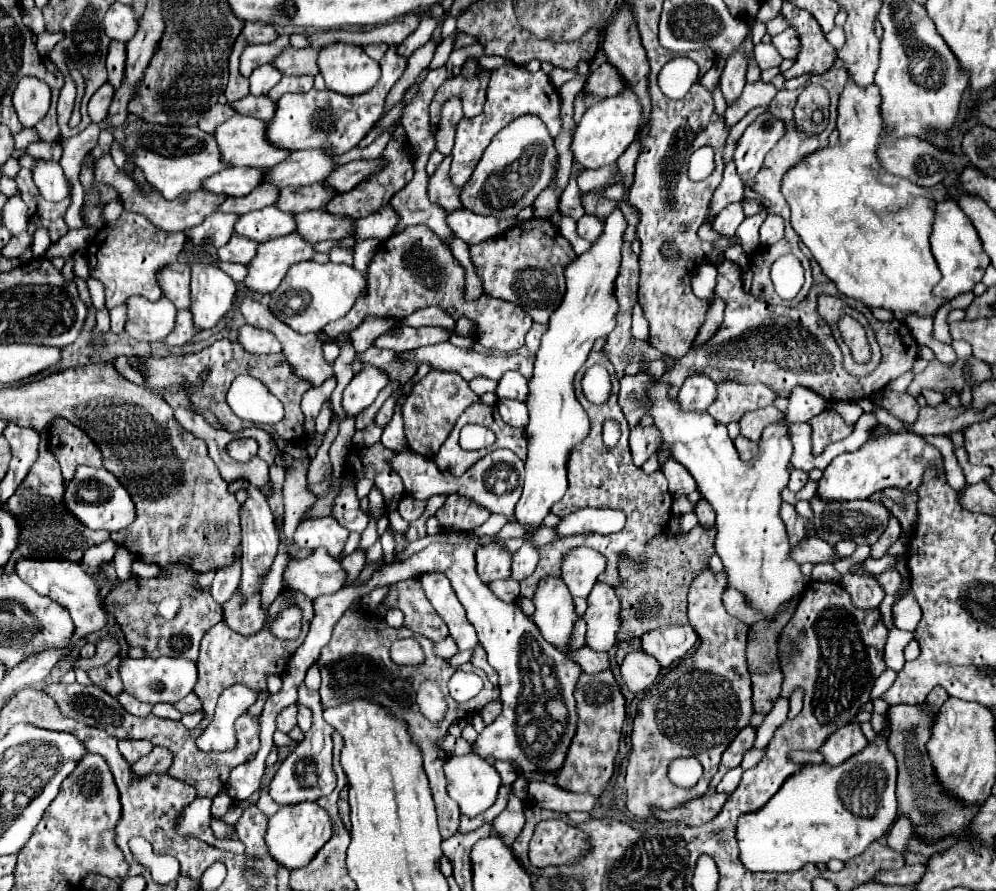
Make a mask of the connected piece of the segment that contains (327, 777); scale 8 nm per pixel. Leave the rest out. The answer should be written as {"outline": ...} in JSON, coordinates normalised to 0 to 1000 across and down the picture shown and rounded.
{"outline":[[[302,769],[300,771],[300,789],[314,798],[314,814],[306,823],[306,829],[282,856],[280,865],[276,868],[276,872],[270,881],[270,892],[280,903],[296,903],[296,901],[304,901],[304,899],[318,899],[320,895],[330,892],[336,886],[336,877],[338,877],[336,865],[334,865],[334,856],[332,856],[332,852],[334,852],[334,829],[332,829],[332,825],[334,825],[336,818],[324,807],[320,778]]]}

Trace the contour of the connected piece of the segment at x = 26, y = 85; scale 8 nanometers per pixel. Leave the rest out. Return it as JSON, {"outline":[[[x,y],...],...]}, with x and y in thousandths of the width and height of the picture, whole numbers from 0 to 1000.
{"outline":[[[23,86],[13,102],[13,118],[23,143],[35,143],[49,125],[49,95],[37,86]]]}

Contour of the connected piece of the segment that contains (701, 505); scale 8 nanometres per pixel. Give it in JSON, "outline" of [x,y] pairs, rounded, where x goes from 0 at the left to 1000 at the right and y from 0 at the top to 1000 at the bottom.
{"outline":[[[702,562],[698,576],[700,576],[704,589],[708,589],[708,591],[718,589],[718,574],[714,571],[714,567],[710,567],[710,562]]]}

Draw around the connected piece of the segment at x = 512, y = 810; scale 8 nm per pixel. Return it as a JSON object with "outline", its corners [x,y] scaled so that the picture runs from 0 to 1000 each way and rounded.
{"outline":[[[513,892],[507,910],[495,919],[493,928],[499,937],[505,939],[505,944],[513,951],[515,944],[521,939],[521,935],[525,933],[525,926],[527,926],[527,903],[517,895]]]}

